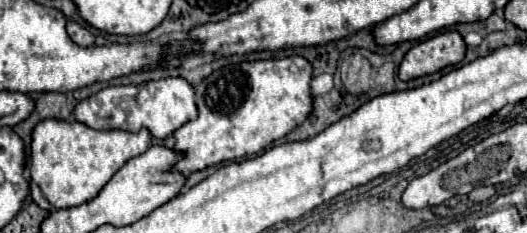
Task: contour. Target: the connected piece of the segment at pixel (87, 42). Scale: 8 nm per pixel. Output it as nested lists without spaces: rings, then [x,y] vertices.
[[[73,20],[67,22],[67,32],[69,32],[71,40],[75,44],[79,44],[79,46],[91,46],[95,42],[95,36],[85,26],[81,26],[81,24],[73,22]]]

